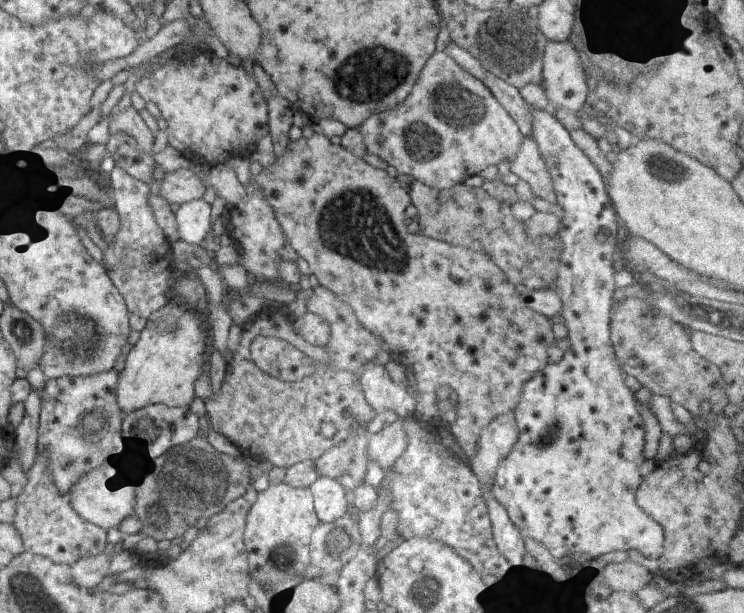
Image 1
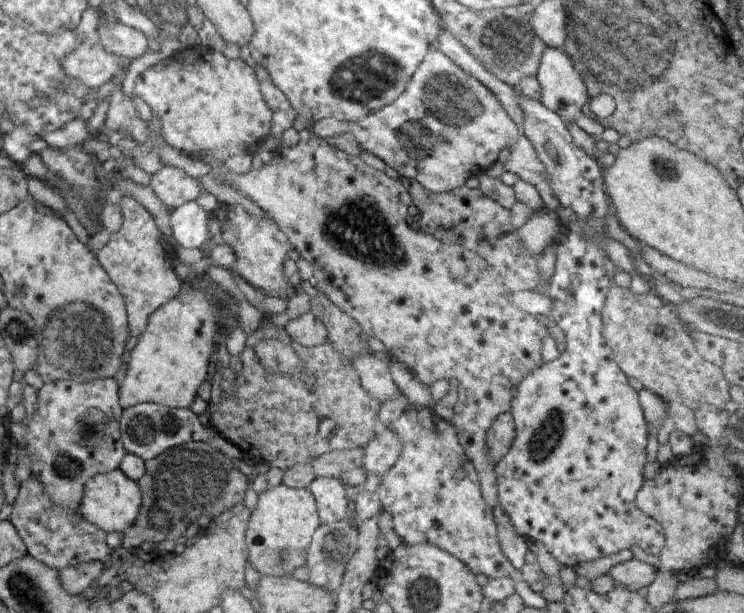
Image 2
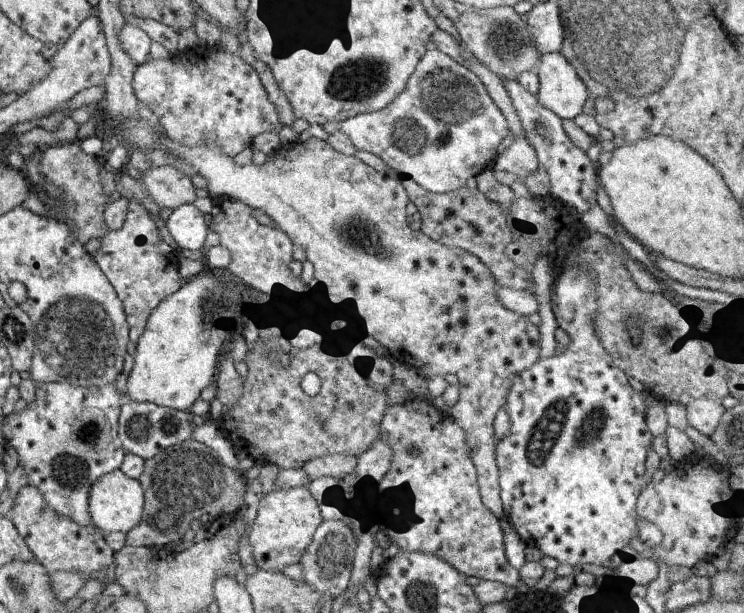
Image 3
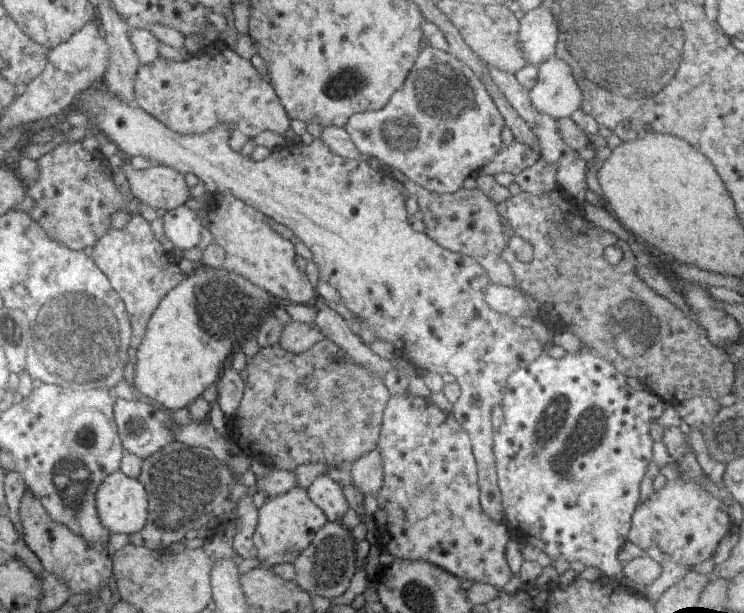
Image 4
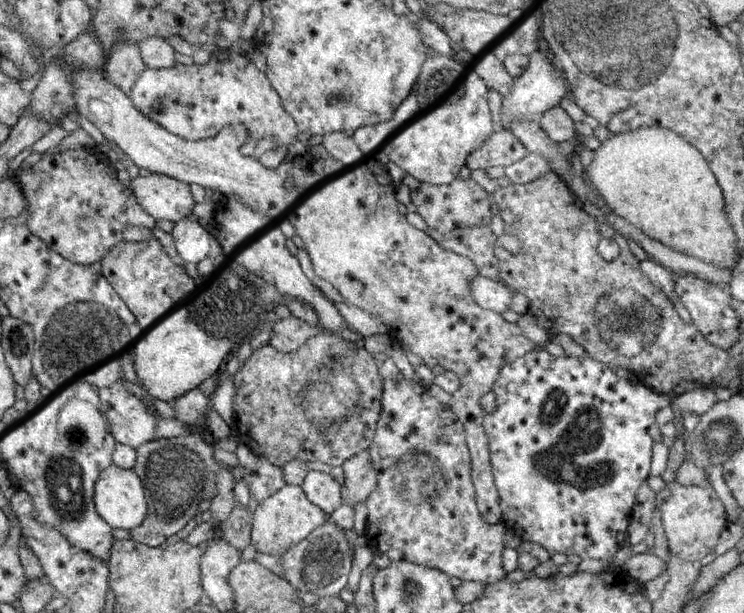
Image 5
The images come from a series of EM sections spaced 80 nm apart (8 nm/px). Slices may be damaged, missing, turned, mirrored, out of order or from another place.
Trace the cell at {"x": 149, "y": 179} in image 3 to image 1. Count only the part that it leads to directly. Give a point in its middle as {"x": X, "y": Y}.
{"x": 179, "y": 186}

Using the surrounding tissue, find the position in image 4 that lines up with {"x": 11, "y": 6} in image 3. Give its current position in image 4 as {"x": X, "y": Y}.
{"x": 11, "y": 6}

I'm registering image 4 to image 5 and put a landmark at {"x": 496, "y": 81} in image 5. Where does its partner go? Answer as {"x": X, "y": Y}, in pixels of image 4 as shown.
{"x": 506, "y": 93}

